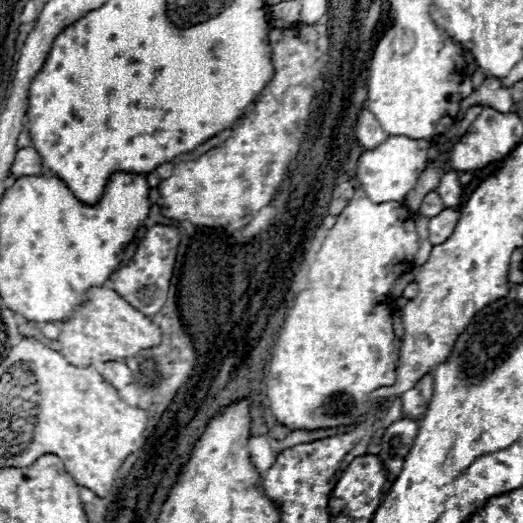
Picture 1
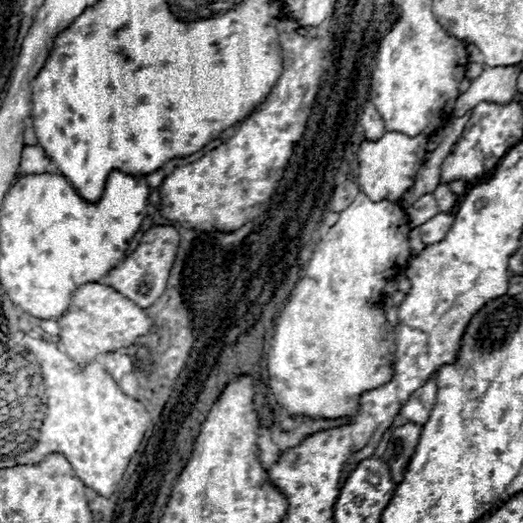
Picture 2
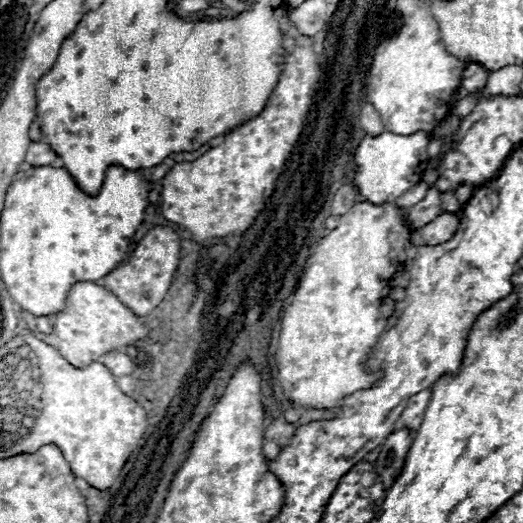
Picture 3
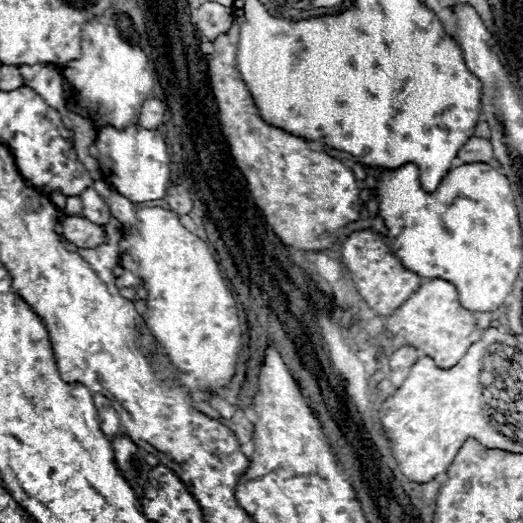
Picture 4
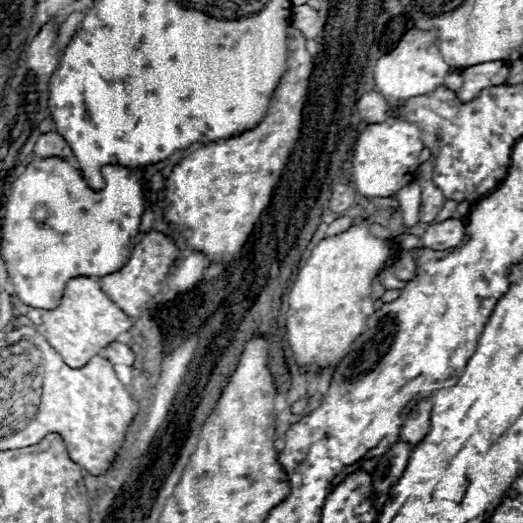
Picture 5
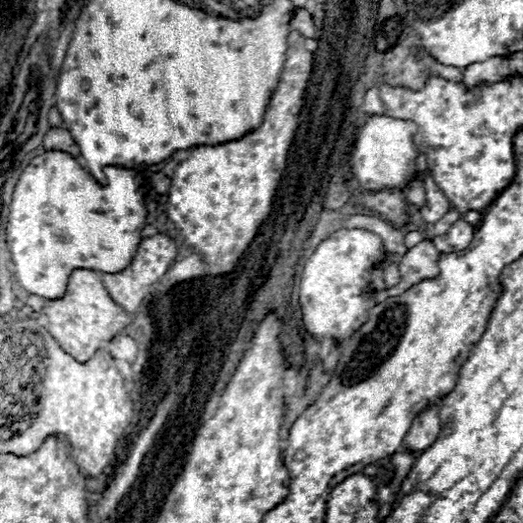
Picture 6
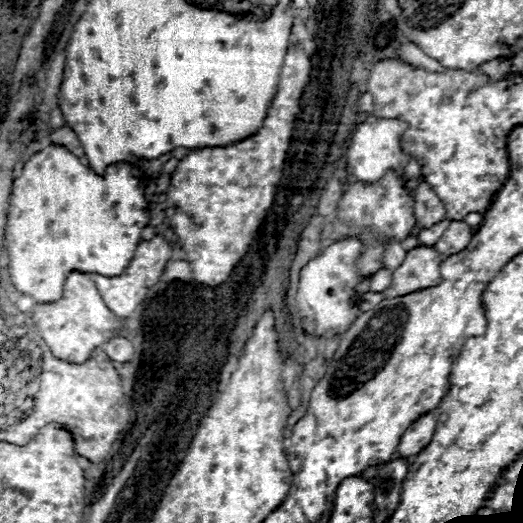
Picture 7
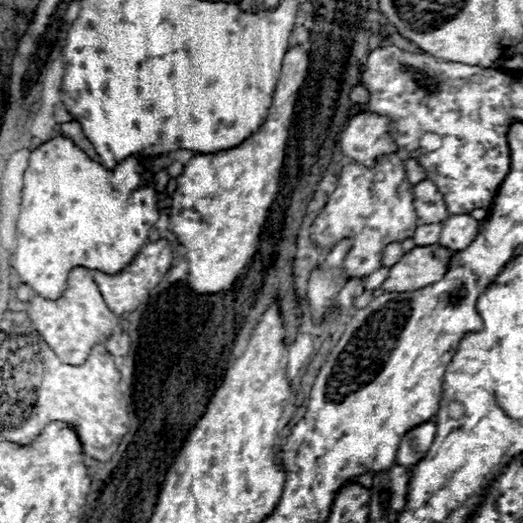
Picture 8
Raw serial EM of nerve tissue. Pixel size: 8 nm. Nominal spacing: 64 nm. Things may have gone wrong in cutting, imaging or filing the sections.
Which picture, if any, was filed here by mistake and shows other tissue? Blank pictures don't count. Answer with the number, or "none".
none

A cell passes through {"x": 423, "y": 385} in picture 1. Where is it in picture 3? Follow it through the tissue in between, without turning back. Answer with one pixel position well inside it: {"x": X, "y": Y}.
{"x": 412, "y": 417}

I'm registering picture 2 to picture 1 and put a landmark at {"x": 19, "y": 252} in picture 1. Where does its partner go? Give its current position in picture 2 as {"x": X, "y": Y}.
{"x": 21, "y": 254}

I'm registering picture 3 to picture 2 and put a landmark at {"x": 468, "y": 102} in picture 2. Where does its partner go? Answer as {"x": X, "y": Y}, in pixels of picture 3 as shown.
{"x": 468, "y": 105}

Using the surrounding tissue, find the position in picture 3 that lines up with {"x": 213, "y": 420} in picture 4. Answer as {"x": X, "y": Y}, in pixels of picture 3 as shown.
{"x": 309, "y": 420}

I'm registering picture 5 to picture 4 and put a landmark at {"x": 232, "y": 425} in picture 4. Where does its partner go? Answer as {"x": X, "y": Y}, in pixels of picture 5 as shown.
{"x": 290, "y": 425}

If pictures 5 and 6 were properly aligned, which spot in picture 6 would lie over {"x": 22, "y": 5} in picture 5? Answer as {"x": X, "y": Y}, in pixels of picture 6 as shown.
{"x": 25, "y": 0}

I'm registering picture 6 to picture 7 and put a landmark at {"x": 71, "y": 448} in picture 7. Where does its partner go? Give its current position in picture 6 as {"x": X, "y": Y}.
{"x": 72, "y": 456}

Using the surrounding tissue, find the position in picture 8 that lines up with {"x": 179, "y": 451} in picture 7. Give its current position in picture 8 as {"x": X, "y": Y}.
{"x": 177, "y": 453}

